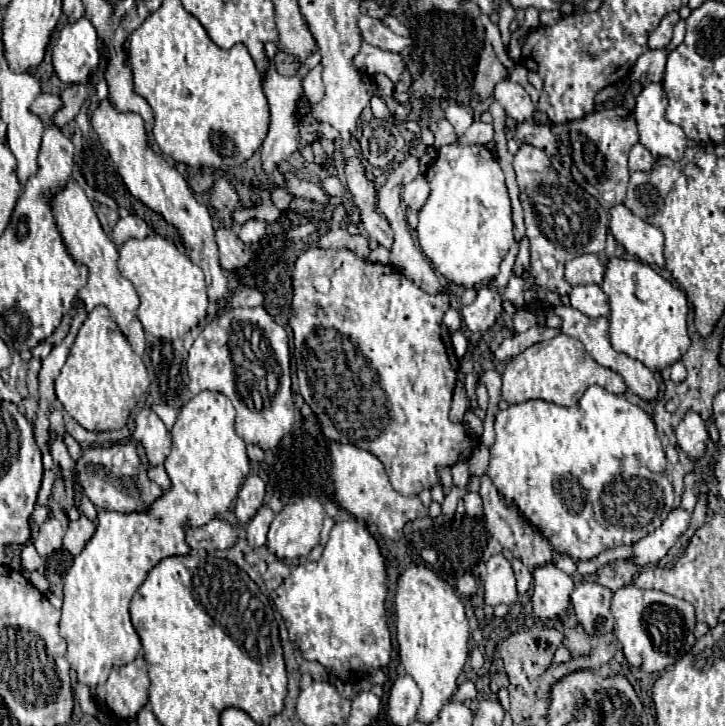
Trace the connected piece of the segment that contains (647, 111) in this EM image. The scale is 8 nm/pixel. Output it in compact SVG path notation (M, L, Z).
M647 84L637 96L635 120L639 130L639 142L659 158L681 160L687 148L687 136L681 126L665 120L667 94L661 84Z

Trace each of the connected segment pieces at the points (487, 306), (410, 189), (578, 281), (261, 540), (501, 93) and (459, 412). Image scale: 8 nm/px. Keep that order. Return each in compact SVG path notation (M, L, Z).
M487 286L479 288L475 302L461 308L463 322L467 324L467 328L471 332L489 330L501 318L501 312L503 312L501 302L503 300L501 300L497 290L491 290Z
M421 174L417 180L405 184L405 186L403 186L403 192L401 192L401 198L403 198L403 202L405 202L411 210L419 212L419 210L421 210L421 204L425 204L425 200L429 198L429 184L427 184L425 176Z
M583 254L565 264L565 280L571 286L585 286L585 284L601 284L605 266L599 256Z
M261 506L253 520L247 524L247 542L253 548L261 548L267 542L267 530L273 520L273 510L269 506Z
M509 78L501 80L495 86L493 98L505 108L507 116L511 116L515 122L525 122L533 118L535 112L535 104L531 102L529 94L515 82L511 82Z
M457 386L455 394L453 394L453 404L451 404L449 418L453 422L463 422L465 410L467 410L467 394L465 394L465 388L463 386Z

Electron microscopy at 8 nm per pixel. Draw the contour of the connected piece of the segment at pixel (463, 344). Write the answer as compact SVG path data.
M453 332L451 334L451 342L453 342L453 348L455 348L455 354L459 358L465 356L465 352L467 352L467 338L461 332Z

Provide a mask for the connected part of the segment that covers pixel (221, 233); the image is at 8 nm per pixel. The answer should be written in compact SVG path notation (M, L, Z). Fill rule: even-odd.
M225 226L215 232L215 240L219 246L219 260L225 270L245 268L253 260L253 250L243 244L237 234Z

